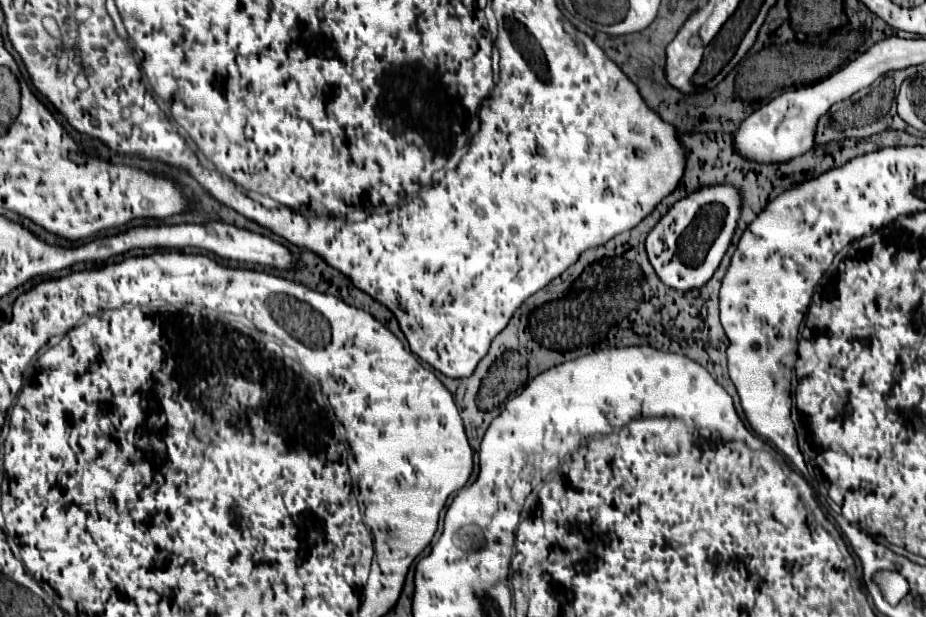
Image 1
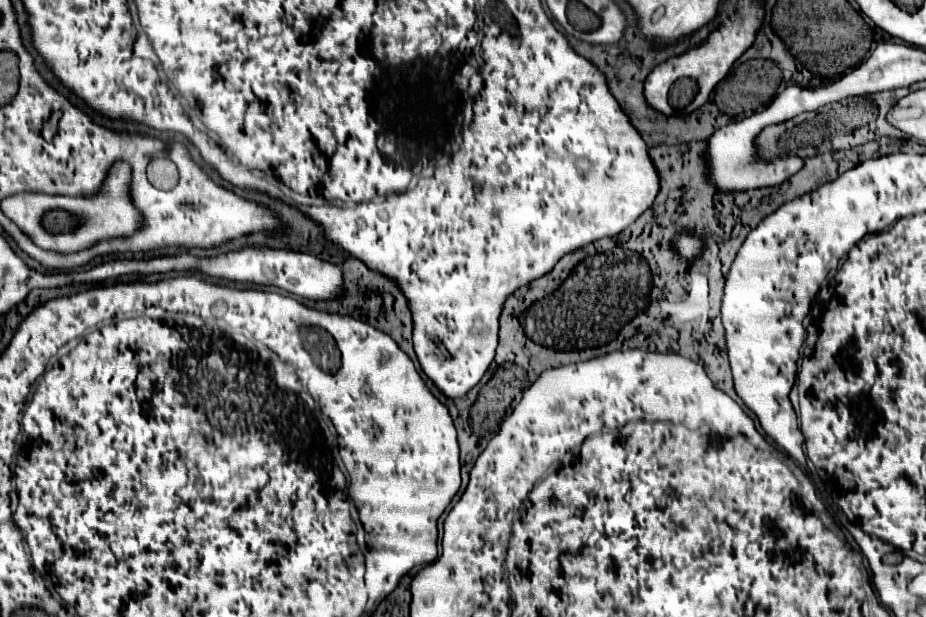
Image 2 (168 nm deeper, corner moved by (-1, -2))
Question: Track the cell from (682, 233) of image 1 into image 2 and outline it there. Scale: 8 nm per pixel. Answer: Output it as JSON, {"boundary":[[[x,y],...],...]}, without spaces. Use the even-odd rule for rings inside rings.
{"boundary":[[[679,234],[677,242],[675,242],[675,250],[685,258],[691,260],[697,256],[697,246],[701,246],[701,238],[693,236],[693,234]]]}

